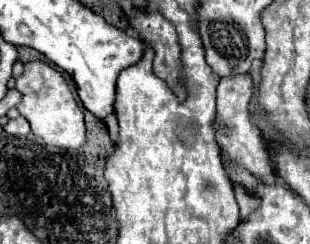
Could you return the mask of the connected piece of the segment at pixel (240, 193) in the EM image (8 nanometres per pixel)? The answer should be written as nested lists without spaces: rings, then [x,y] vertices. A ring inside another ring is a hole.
[[[232,183],[234,187],[234,195],[236,195],[236,201],[238,201],[238,207],[240,207],[240,221],[244,221],[250,213],[254,213],[260,205],[260,197],[256,197],[254,193],[250,193],[244,185],[240,183]]]

